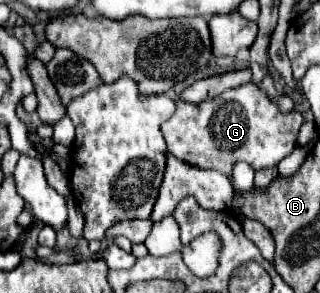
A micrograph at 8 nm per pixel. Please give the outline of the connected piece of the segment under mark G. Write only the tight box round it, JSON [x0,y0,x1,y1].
[160,83,302,175]

